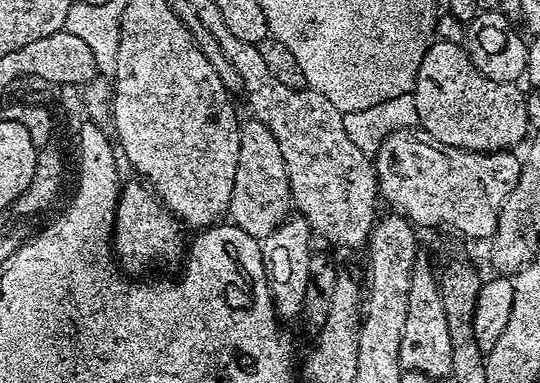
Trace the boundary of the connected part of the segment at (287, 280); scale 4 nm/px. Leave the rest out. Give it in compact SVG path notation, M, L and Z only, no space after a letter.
M289 215L269 237L263 238L260 250L268 280L268 290L281 322L299 318L304 311L306 283L310 283L310 259L314 252L314 234L301 215Z

